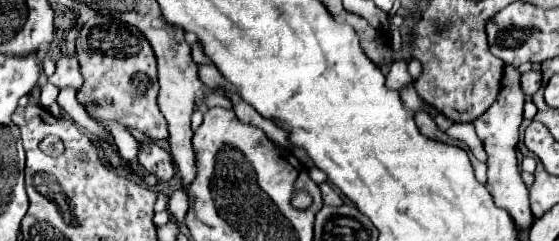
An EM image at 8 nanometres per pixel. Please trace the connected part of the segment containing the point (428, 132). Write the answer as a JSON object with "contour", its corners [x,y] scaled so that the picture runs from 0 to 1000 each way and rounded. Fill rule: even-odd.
{"contour":[[[746,465],[746,473],[742,473],[742,506],[746,506],[746,531],[750,531],[750,548],[753,548],[753,556],[760,556],[764,573],[789,581],[789,589],[801,589],[830,618],[843,668],[843,647],[846,651],[846,639],[835,614],[835,606],[825,585],[803,573],[796,548],[789,548],[789,539],[778,523],[778,498],[775,498],[775,490],[771,490],[764,465]]]}

